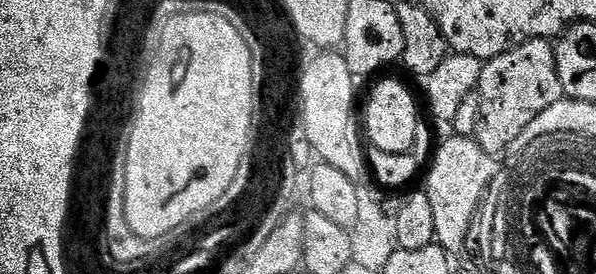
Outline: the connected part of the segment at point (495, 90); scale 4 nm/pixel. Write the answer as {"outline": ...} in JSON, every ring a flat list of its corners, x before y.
{"outline":[[526,40,516,48,510,48,505,54,486,61,477,89,481,98,481,114,477,122,474,139,485,150,485,154,496,158,502,157,513,142,541,114,541,110,549,110,553,102,564,99,561,78,557,78,557,62,555,61,555,46,551,40]]}

